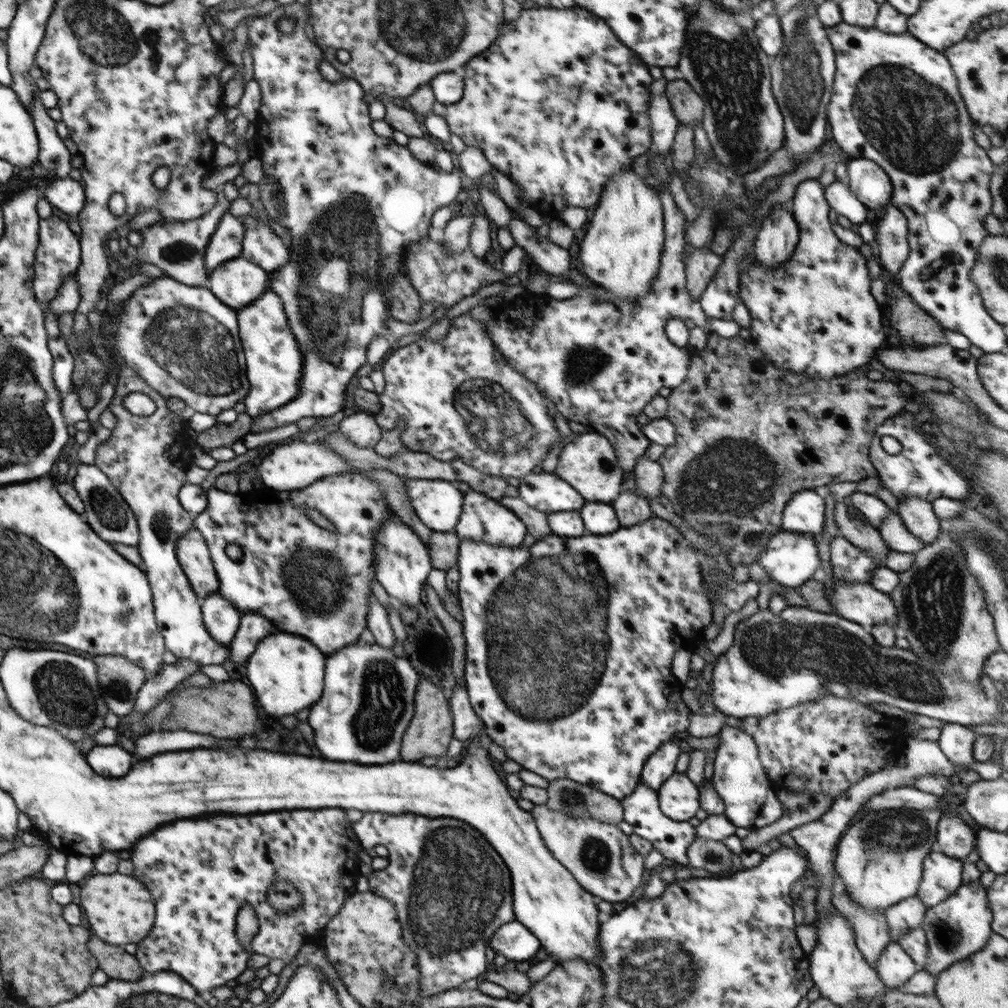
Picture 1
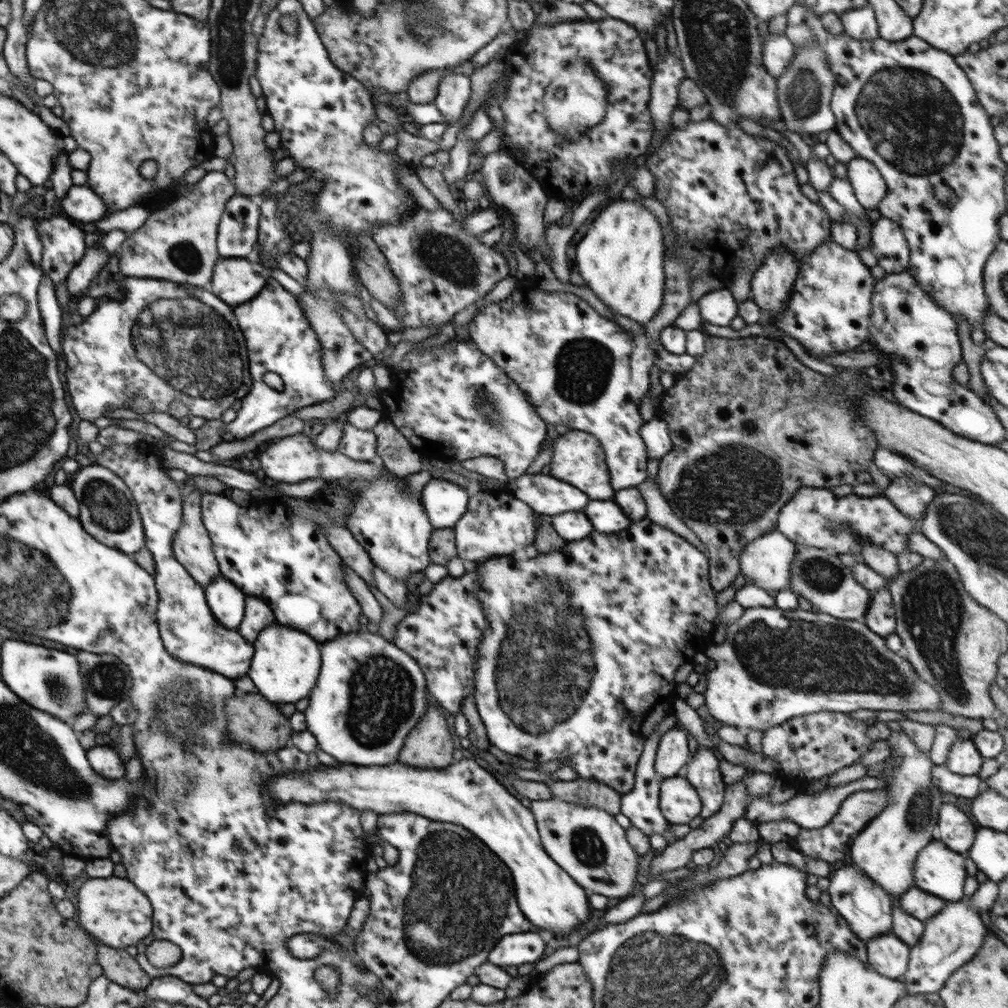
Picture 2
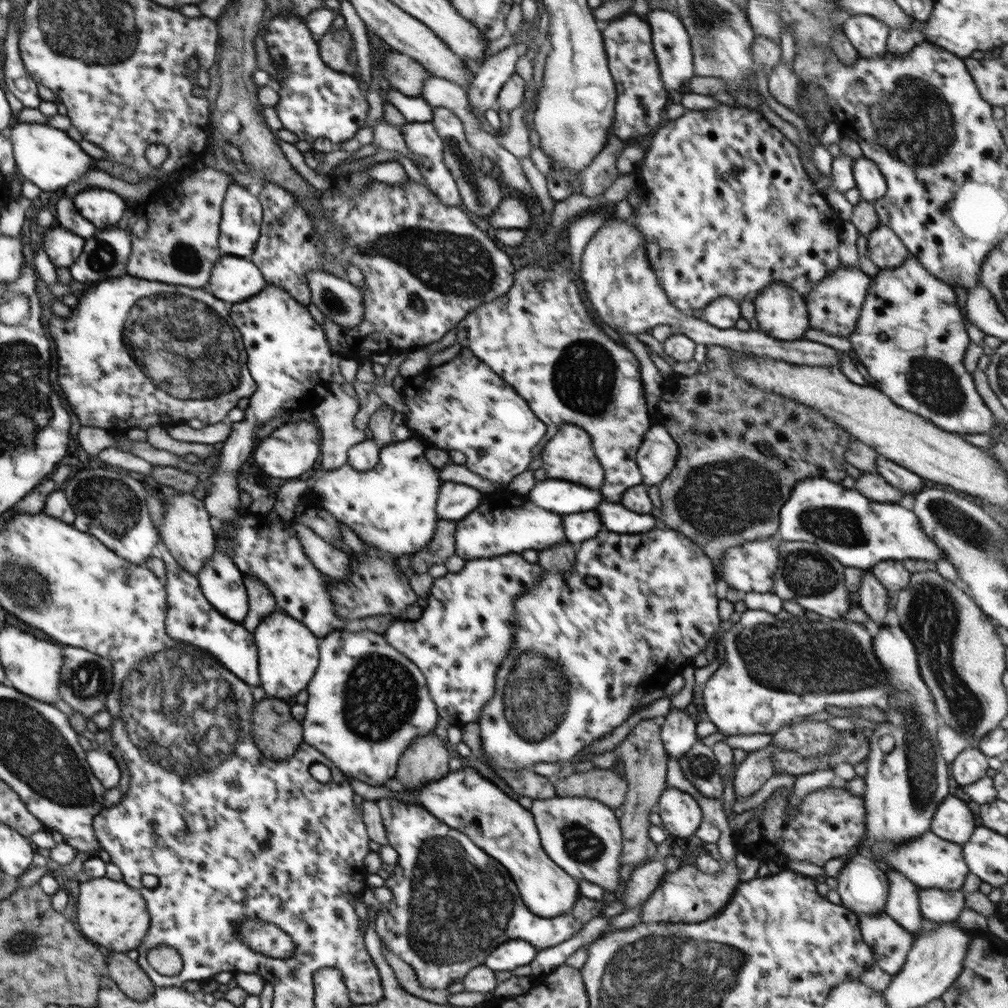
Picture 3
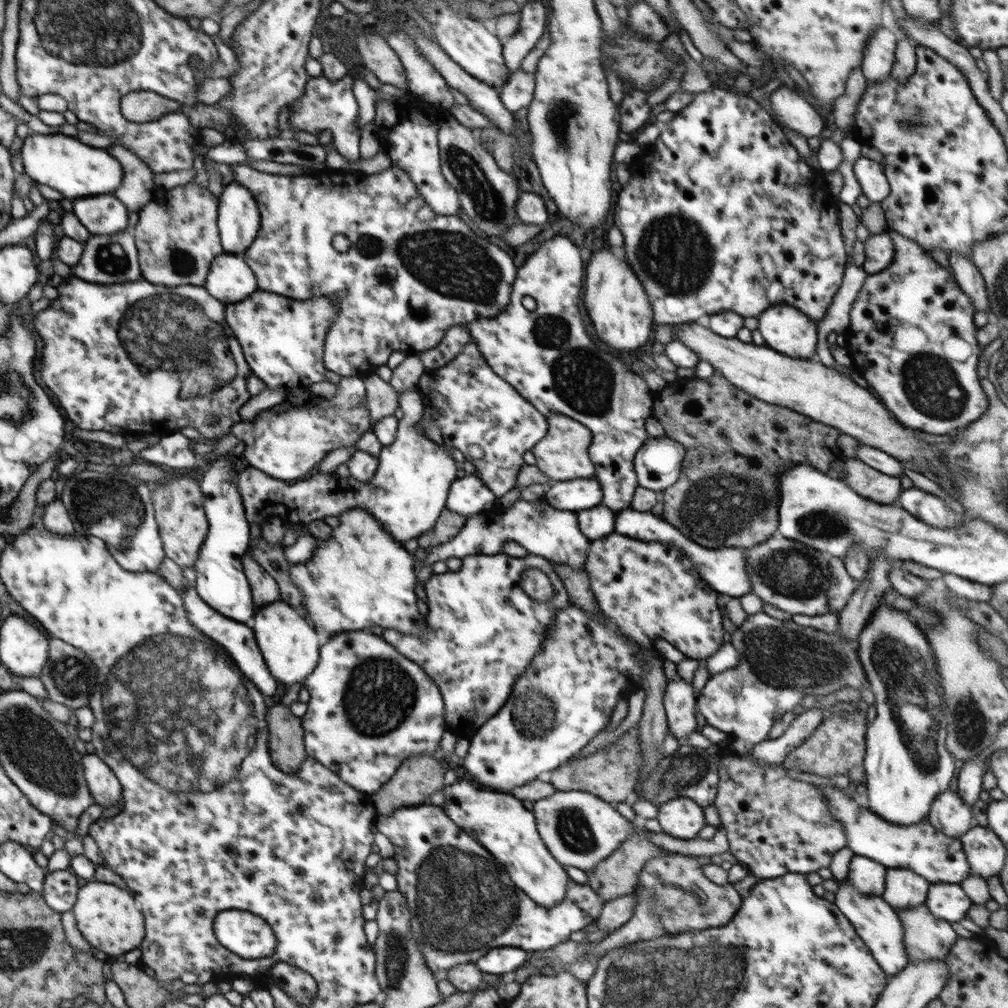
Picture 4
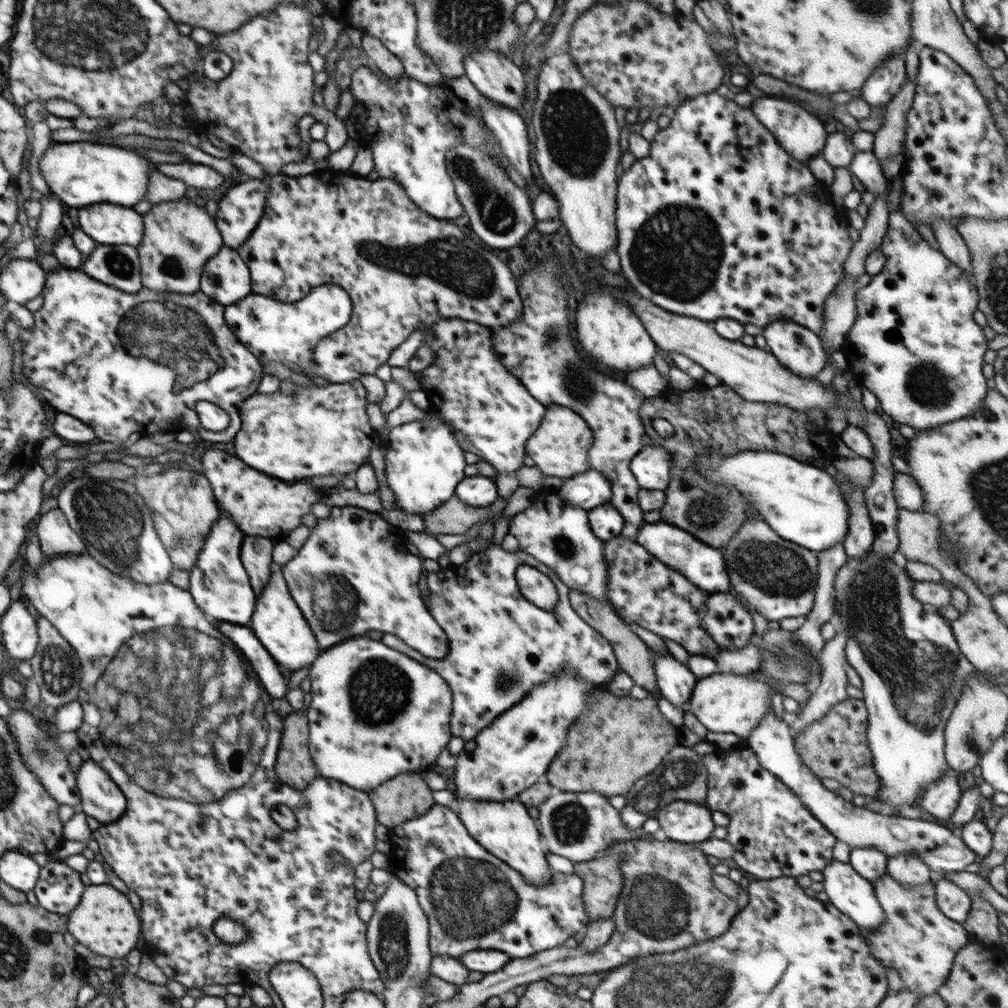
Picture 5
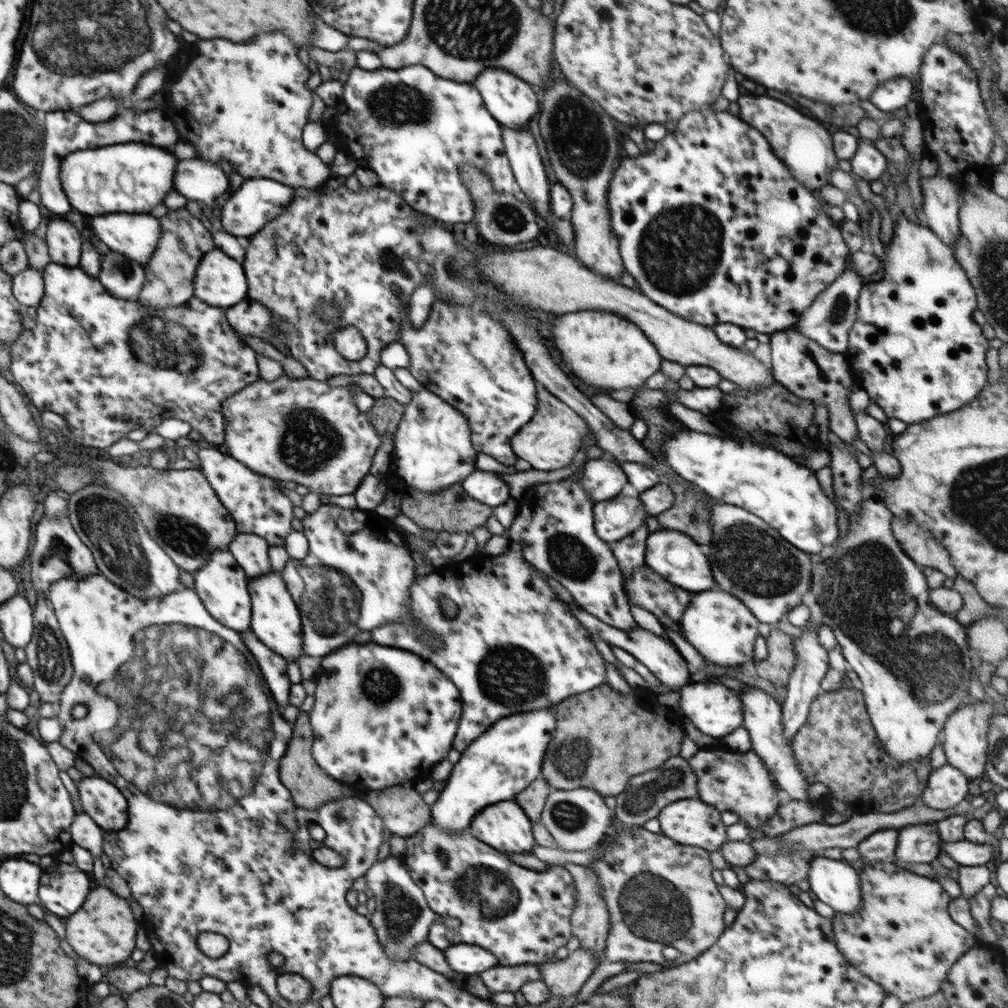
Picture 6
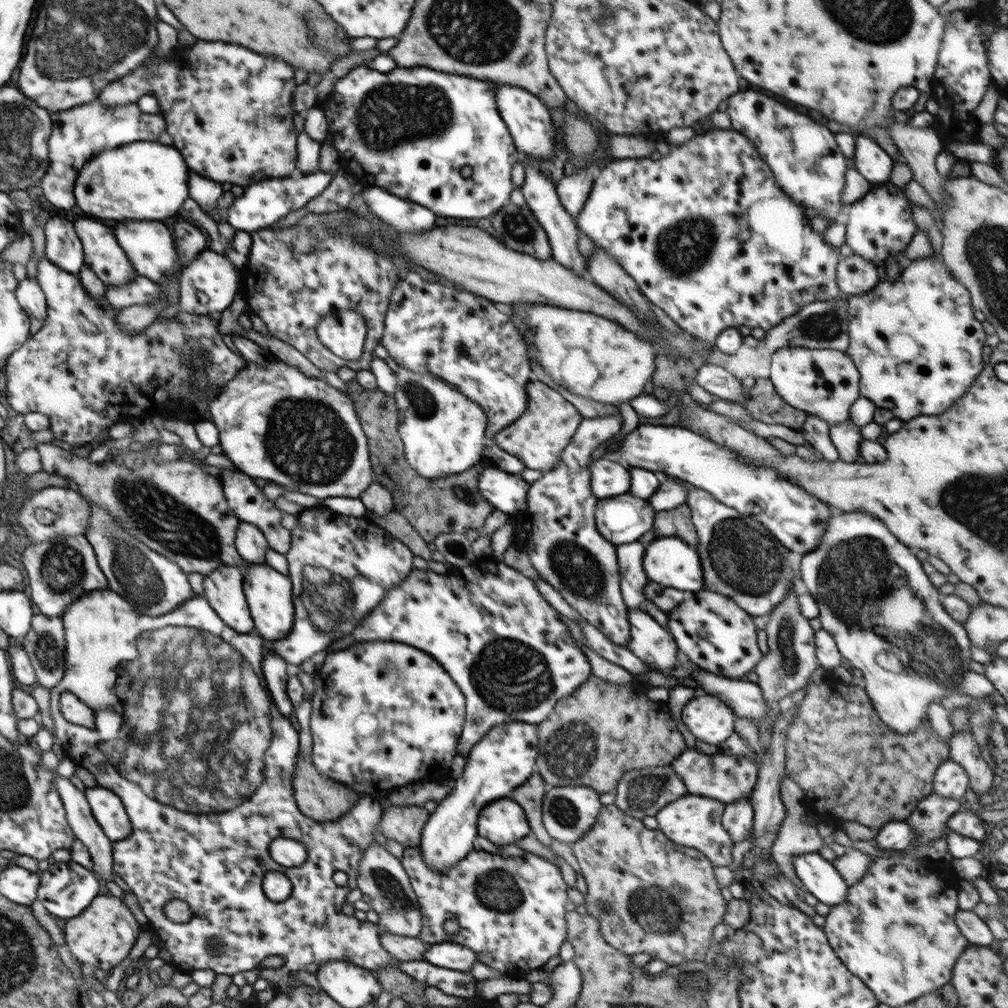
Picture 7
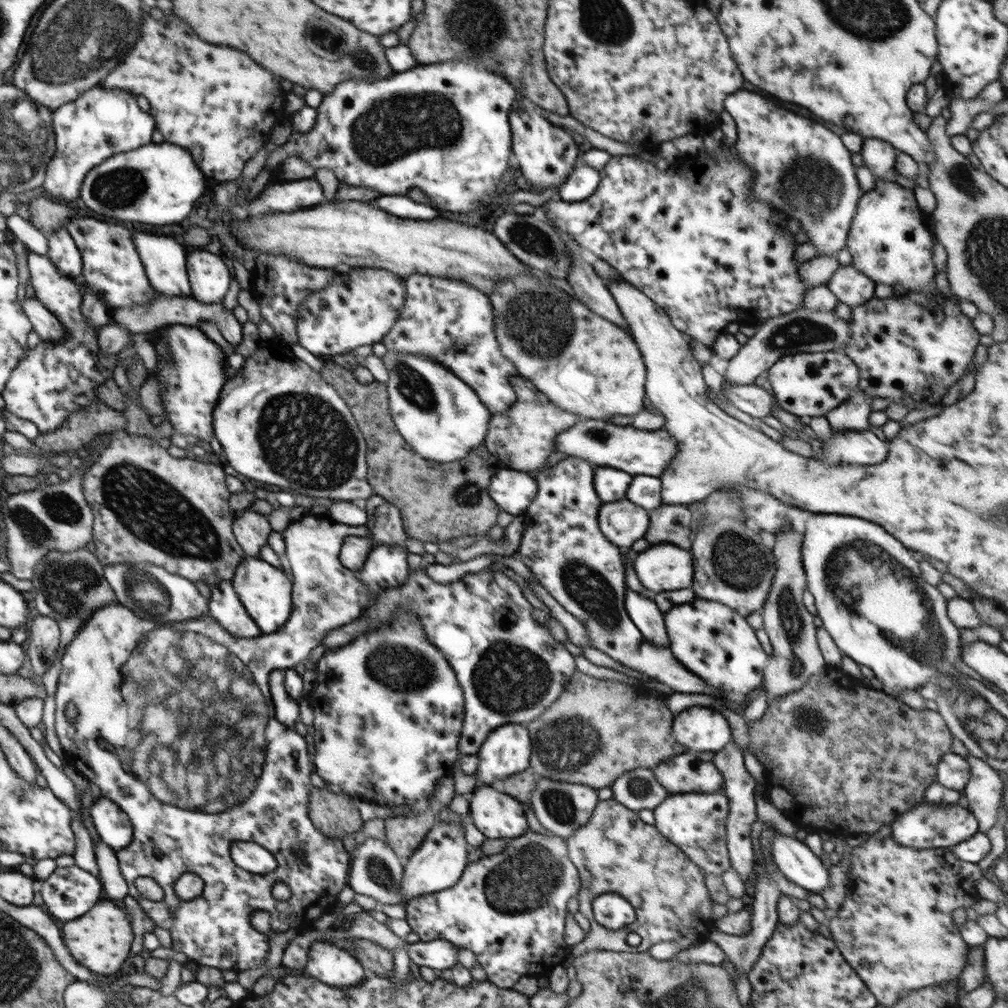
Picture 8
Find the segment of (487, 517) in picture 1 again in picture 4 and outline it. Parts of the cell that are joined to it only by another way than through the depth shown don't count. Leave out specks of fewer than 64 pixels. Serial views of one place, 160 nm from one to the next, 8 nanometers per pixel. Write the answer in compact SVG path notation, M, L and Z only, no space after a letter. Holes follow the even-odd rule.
M517 500L508 509L502 508L498 516L492 516L492 522L479 514L467 517L465 525L454 538L444 544L432 547L427 553L427 562L432 564L448 558L461 558L481 554L495 555L502 553L502 547L506 540L517 542L528 553L541 556L547 561L567 564L572 568L583 568L589 552L591 540L584 536L579 527L577 513L567 510L558 510L550 506L548 501L526 502Z

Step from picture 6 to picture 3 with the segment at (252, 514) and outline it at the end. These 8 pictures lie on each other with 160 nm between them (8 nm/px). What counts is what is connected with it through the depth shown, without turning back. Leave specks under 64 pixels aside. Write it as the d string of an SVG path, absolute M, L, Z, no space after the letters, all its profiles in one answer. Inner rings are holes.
M410 438L381 447L379 461L371 470L360 472L346 463L337 470L320 470L318 467L307 477L308 490L306 502L314 507L321 507L333 514L337 520L351 528L364 543L376 546L395 559L404 554L414 554L431 541L434 536L439 516L436 503L439 497L440 480L438 469L426 459L427 446L418 438Z

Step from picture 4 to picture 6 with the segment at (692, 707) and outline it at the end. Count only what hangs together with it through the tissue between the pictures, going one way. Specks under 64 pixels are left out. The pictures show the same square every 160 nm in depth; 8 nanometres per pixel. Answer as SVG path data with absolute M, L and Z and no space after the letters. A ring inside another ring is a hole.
M570 603L568 604L568 607L570 613L572 613L572 615L574 615L574 617L591 632L591 634L608 642L610 645L623 648L626 652L635 656L640 662L646 665L646 668L649 668L652 671L652 674L661 682L661 684L671 688L671 691L675 691L681 686L691 682L689 677L690 672L686 667L688 666L688 662L680 654L680 651L675 647L672 641L662 638L661 636L658 636L649 630L640 628L639 626L627 630L617 629L601 622L598 618L592 616L592 614L582 610L578 605Z

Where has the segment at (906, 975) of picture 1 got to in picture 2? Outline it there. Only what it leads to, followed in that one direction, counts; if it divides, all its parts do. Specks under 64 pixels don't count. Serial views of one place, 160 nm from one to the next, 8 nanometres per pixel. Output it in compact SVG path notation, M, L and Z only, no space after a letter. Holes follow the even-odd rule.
M893 931L867 942L867 963L886 978L900 980L910 962L910 948Z

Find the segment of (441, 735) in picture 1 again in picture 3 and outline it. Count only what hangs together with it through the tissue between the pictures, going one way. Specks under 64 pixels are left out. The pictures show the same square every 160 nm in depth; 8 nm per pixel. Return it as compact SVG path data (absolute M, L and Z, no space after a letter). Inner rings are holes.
M434 734L416 738L398 761L394 776L405 788L420 788L422 784L446 776L450 752L444 742Z

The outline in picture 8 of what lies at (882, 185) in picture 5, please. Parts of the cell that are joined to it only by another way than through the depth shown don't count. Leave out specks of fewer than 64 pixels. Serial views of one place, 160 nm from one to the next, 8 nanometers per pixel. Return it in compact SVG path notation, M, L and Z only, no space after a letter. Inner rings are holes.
M863 138L861 154L869 171L878 178L889 178L895 166L899 149L878 138Z

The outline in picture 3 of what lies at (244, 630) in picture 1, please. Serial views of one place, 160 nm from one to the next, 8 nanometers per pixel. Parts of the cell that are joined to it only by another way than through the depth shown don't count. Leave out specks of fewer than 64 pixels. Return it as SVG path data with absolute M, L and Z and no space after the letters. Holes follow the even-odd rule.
M246 575L243 577L243 583L247 590L249 609L246 619L241 625L253 634L260 621L277 610L277 602L272 591L261 582L261 579Z

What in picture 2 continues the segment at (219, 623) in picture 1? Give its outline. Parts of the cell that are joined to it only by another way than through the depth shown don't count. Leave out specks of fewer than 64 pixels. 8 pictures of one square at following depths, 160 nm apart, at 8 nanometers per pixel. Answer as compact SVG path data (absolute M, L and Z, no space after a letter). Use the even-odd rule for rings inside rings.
M220 574L205 586L205 597L216 621L228 630L237 630L245 614L245 592Z

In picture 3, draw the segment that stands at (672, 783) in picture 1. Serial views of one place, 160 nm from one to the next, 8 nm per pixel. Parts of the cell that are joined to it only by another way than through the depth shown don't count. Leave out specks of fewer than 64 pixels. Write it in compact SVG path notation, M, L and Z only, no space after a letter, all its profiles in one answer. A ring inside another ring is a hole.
M668 786L660 795L657 812L665 831L678 838L690 838L700 827L703 814L692 795Z

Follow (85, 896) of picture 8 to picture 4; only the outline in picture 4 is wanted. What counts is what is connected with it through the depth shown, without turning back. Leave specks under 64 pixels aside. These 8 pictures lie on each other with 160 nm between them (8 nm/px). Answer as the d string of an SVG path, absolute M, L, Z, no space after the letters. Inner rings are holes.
M70 869L46 872L44 890L40 893L52 910L68 912L76 902L78 878Z

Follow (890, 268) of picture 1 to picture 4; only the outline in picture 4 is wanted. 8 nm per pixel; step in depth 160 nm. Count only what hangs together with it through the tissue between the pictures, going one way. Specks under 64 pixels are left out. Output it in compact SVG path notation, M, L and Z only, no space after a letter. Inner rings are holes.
M887 232L870 234L864 243L865 261L862 270L871 275L890 266L894 258L894 245Z

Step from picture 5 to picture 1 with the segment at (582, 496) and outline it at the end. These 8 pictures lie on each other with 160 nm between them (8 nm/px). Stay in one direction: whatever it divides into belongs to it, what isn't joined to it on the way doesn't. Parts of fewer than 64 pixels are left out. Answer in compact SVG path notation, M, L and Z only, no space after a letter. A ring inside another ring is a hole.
M530 473L519 480L520 498L540 512L566 512L584 506L584 498L554 474Z

